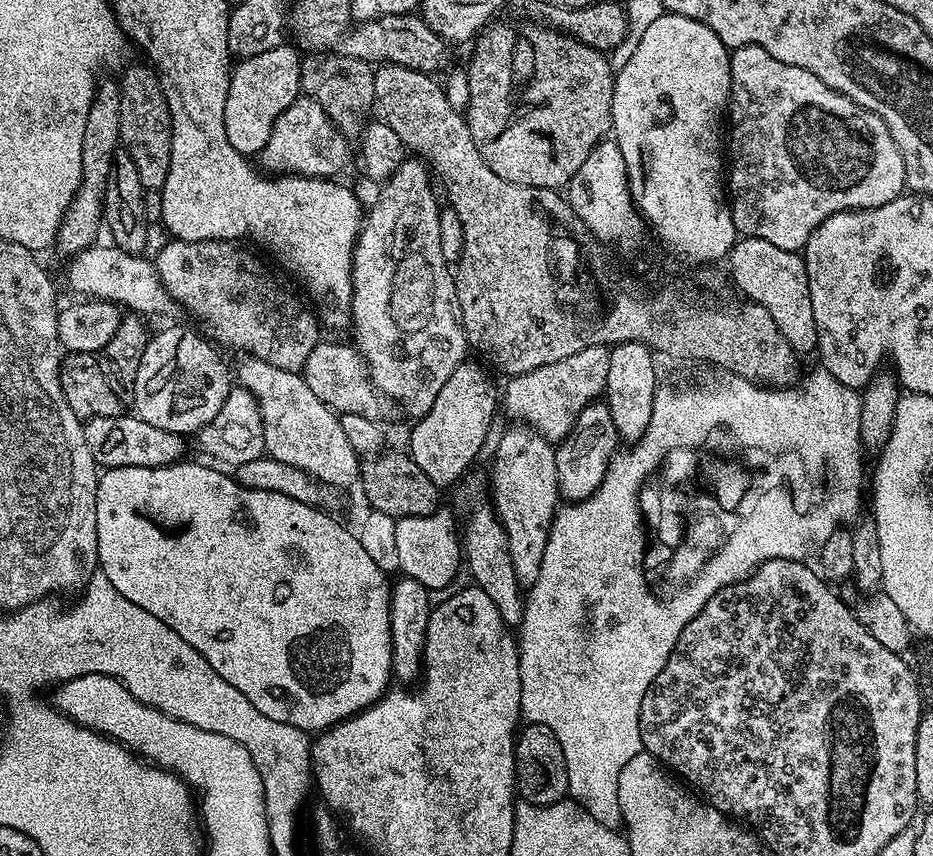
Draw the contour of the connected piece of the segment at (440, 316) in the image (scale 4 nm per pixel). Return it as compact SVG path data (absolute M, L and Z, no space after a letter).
M406 158L398 166L398 170L392 172L389 180L383 181L380 193L376 196L376 201L372 204L372 209L367 209L362 221L359 236L356 237L356 249L352 252L352 319L350 321L351 339L354 347L364 358L368 365L368 375L371 376L373 384L388 397L389 401L398 403L404 407L404 412L413 418L421 418L427 415L428 411L434 406L435 399L441 393L442 386L454 368L466 360L470 349L468 339L464 336L464 327L460 324L460 307L456 297L456 277L453 269L448 268L448 260L444 257L444 240L440 237L440 208L436 205L436 196L432 193L433 181L430 179L430 168L423 159Z

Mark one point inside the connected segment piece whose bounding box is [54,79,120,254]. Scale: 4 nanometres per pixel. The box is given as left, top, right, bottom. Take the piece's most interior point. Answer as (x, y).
(82, 222)

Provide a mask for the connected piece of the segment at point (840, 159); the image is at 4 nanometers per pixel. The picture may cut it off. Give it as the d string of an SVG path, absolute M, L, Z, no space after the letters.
M747 44L735 49L731 53L730 78L732 79L732 94L730 97L730 128L732 124L732 137L726 140L726 196L732 206L732 217L737 233L741 237L753 236L766 238L773 246L781 250L800 252L813 230L826 218L839 212L852 212L856 208L873 208L882 206L894 198L898 198L906 188L904 182L904 167L902 154L898 154L898 146L894 146L894 138L890 138L890 130L886 130L886 122L878 118L870 110L858 106L850 98L846 98L838 90L826 86L822 78L814 78L810 70L802 70L798 66L790 66L786 62L778 62L762 46Z

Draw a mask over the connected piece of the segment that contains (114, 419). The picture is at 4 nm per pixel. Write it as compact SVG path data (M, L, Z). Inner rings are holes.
M135 414L118 416L95 416L84 424L86 446L101 469L121 468L122 466L170 466L181 463L185 437L179 432L162 430L162 426L150 426L142 417Z

